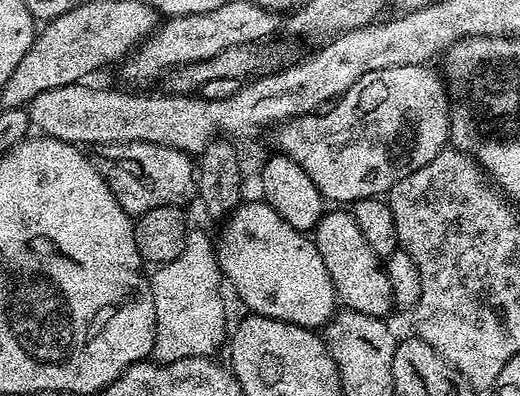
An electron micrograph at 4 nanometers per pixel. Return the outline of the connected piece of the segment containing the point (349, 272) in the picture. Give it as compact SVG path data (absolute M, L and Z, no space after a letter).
M344 207L333 209L336 210L333 213L332 210L325 212L320 222L317 223L314 230L314 240L318 247L318 255L322 255L322 263L326 263L326 271L336 288L339 304L345 309L362 311L362 315L387 318L388 312L393 312L394 306L392 304L392 292L390 291L390 279L384 270L382 258L374 255L374 251L370 251L366 239L362 239L362 235L358 231L358 223L354 223L351 212Z

